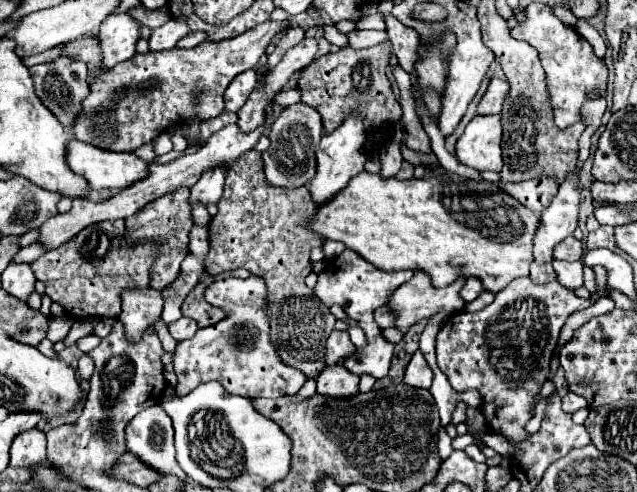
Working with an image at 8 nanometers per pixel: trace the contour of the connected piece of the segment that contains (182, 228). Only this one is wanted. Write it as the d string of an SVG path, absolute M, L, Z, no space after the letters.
M178 188L170 194L164 194L156 200L152 200L148 206L140 208L136 214L132 214L126 220L126 236L130 242L138 242L144 238L160 238L162 246L160 246L160 256L152 266L152 288L164 288L166 284L170 284L172 280L176 280L178 272L180 272L180 264L182 260L188 256L188 246L190 246L190 230L194 226L192 222L192 214L190 214L190 206L188 206L188 188Z

